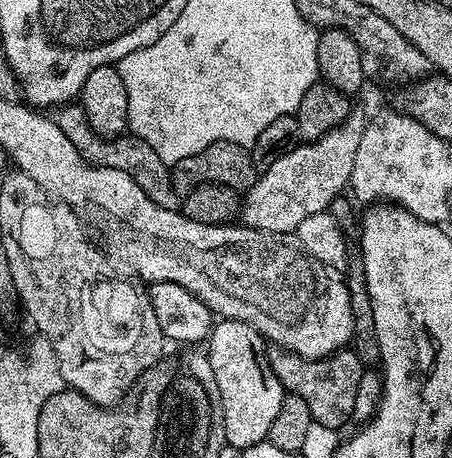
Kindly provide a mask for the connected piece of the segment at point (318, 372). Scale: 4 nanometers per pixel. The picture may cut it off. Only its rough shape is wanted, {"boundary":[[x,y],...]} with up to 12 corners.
{"boundary":[[352,348],[307,358],[266,353],[287,393],[313,422],[353,421],[366,363]]}

